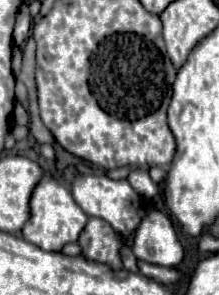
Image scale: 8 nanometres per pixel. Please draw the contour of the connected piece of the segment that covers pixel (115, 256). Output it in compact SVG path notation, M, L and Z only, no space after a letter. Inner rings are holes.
M95 217L89 219L87 227L79 237L79 245L83 247L83 255L87 259L105 263L111 269L123 269L119 259L121 237L103 219L95 219Z

